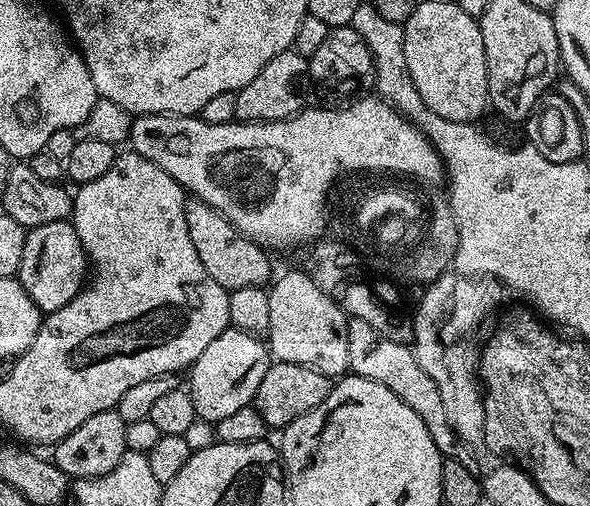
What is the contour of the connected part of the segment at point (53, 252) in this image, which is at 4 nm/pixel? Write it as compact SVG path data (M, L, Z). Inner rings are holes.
M73 221L29 227L24 240L24 257L16 277L43 315L56 312L71 302L88 281L88 259L80 244L80 236L76 236Z

